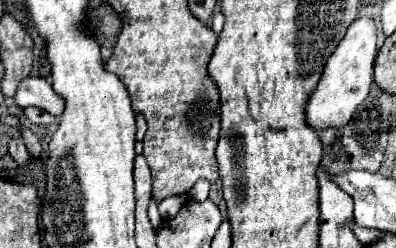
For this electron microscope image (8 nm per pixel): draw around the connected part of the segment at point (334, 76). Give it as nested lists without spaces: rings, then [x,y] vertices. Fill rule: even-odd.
[[[359,17],[351,23],[345,37],[329,57],[321,81],[307,103],[307,123],[321,131],[327,127],[345,127],[353,111],[365,101],[373,81],[373,61],[377,55],[377,21],[373,17]]]

